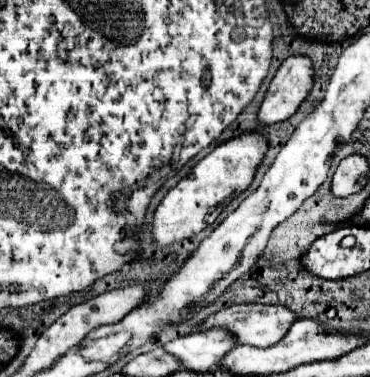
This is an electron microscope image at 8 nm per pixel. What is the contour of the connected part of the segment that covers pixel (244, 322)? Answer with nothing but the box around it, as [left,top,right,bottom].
[197,303,299,347]

